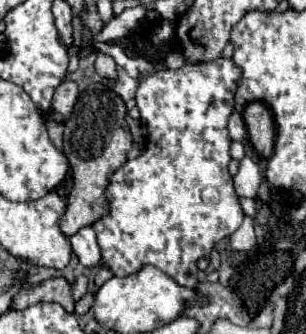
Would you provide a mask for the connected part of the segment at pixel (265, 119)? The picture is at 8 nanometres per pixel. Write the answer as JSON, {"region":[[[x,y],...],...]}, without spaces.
{"region":[[[254,101],[246,105],[242,117],[244,117],[246,129],[256,153],[268,159],[274,149],[274,121],[272,121],[270,111],[258,101]]]}

